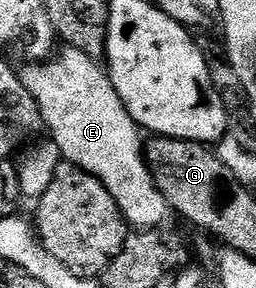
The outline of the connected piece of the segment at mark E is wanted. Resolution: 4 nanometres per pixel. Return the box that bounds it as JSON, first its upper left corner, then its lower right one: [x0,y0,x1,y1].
[19,46,171,230]

